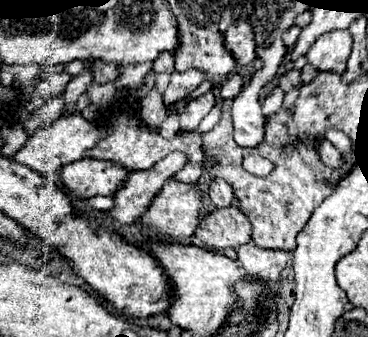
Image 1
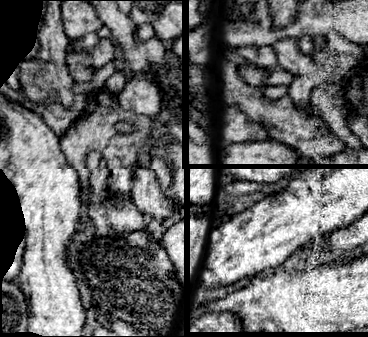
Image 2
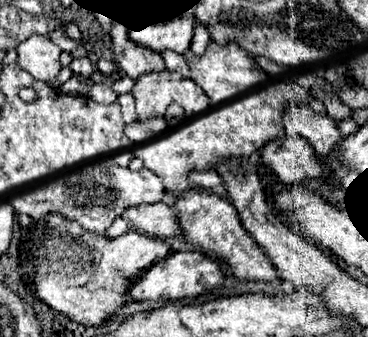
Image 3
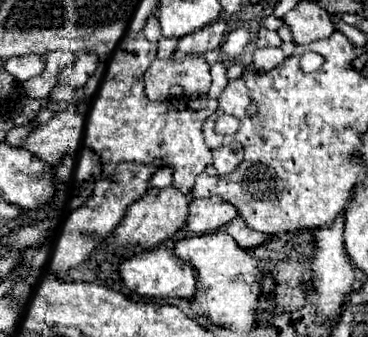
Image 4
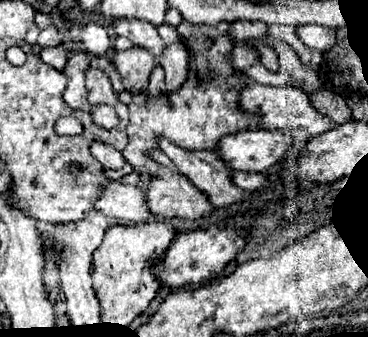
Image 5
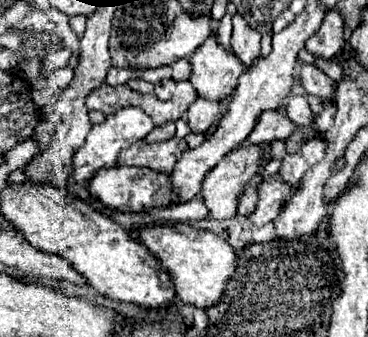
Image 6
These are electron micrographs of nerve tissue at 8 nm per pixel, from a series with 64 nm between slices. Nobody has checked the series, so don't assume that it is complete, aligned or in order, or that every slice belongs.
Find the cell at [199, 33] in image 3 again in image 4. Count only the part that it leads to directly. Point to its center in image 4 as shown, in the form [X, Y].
[152, 32]

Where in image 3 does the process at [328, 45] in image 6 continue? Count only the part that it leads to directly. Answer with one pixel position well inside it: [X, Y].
[36, 55]

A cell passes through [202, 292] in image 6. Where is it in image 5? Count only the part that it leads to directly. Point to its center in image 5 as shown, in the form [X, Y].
[122, 280]

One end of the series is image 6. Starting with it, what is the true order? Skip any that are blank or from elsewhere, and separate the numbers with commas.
6, 2, 1, 5, 4, 3

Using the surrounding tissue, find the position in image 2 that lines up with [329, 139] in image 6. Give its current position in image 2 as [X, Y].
[82, 117]

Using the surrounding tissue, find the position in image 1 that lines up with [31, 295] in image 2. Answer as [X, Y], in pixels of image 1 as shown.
[331, 323]

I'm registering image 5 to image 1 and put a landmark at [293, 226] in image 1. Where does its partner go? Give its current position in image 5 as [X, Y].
[34, 188]

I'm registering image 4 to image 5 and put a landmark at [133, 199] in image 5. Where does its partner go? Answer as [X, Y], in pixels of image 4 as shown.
[209, 209]

